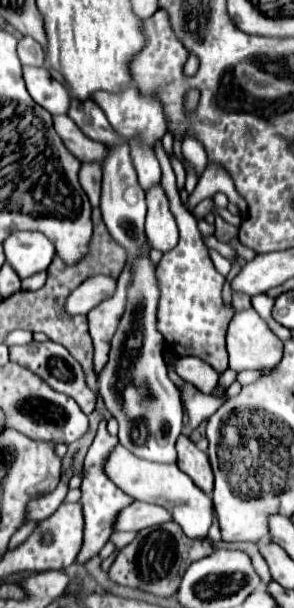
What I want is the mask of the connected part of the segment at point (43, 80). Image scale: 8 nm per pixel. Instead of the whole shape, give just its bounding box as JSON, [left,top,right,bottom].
[22,66,70,114]

